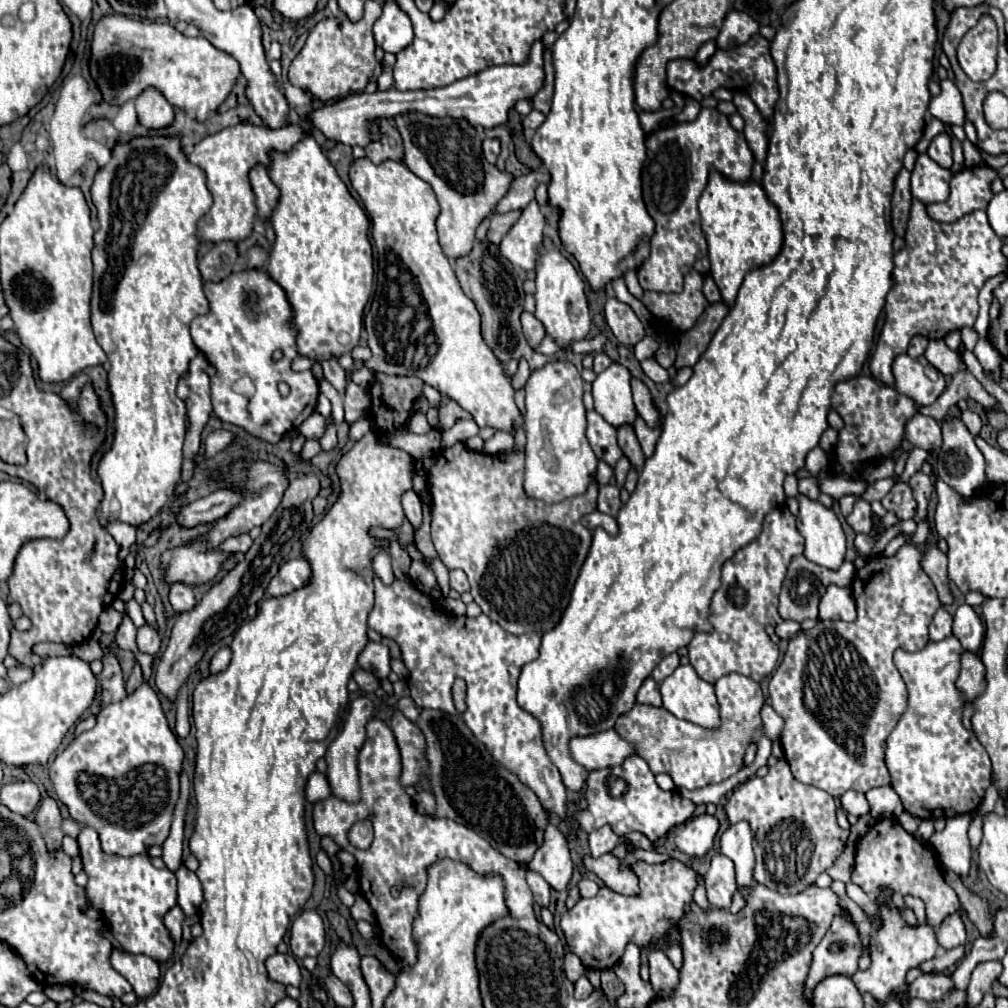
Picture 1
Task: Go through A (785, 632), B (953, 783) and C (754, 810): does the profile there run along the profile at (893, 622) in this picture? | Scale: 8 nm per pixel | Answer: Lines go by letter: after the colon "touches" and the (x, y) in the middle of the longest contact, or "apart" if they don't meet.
A: touches (793, 636)
B: touches (906, 705)
C: touches (807, 783)

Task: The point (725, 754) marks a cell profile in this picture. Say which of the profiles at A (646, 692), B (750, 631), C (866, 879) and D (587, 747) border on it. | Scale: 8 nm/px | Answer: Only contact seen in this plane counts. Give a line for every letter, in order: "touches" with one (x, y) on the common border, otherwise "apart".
A: touches (649, 704)
B: touches (737, 673)
C: apart
D: touches (624, 739)

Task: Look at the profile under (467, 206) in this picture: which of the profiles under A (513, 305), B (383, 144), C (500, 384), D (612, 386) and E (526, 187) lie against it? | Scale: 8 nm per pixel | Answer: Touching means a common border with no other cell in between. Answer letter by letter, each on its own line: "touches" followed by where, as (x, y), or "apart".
A: touches (465, 254)
B: touches (400, 137)
C: touches (438, 207)
D: apart
E: touches (504, 193)

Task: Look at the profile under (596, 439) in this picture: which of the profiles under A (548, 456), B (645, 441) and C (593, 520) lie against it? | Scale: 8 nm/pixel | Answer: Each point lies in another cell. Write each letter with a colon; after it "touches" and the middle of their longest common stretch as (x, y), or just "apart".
A: touches (587, 438)
B: apart
C: apart

